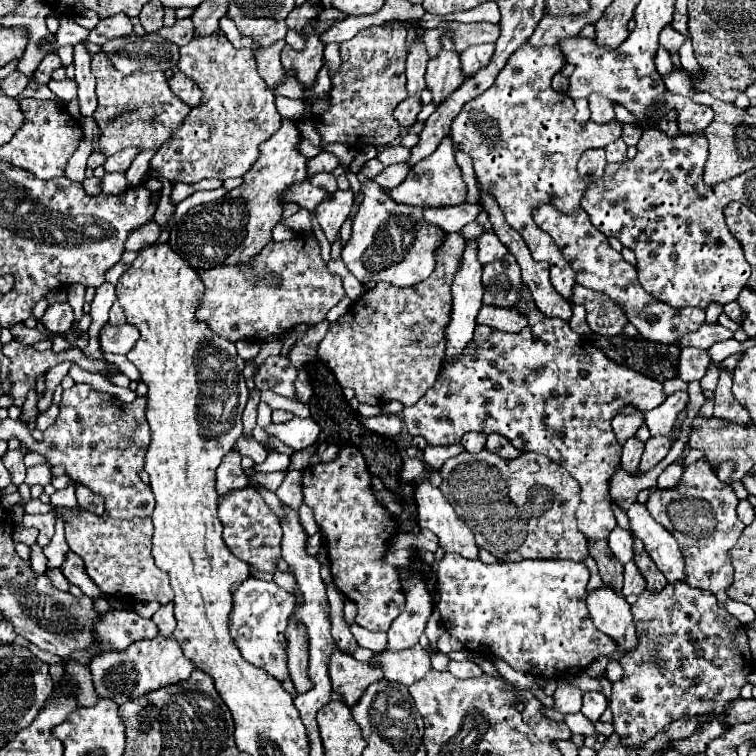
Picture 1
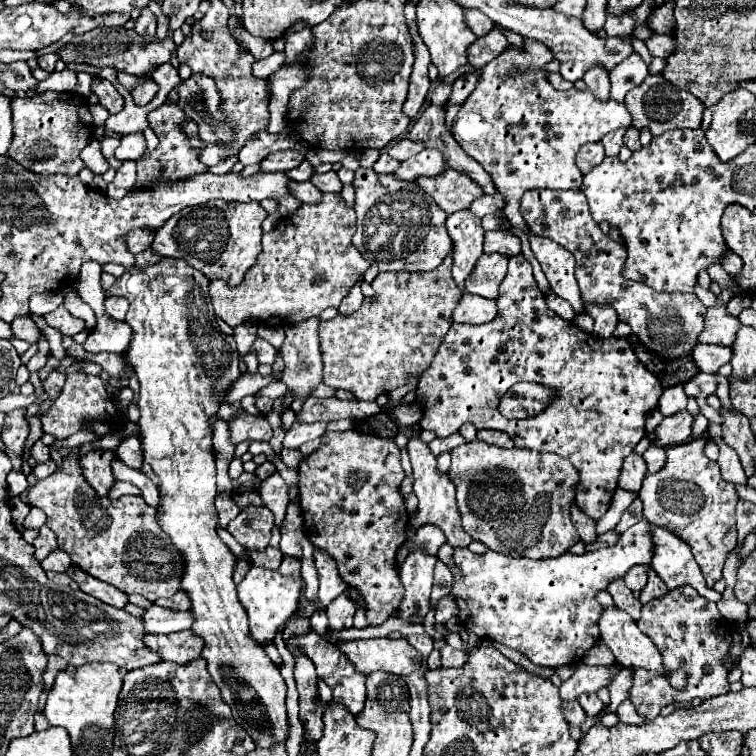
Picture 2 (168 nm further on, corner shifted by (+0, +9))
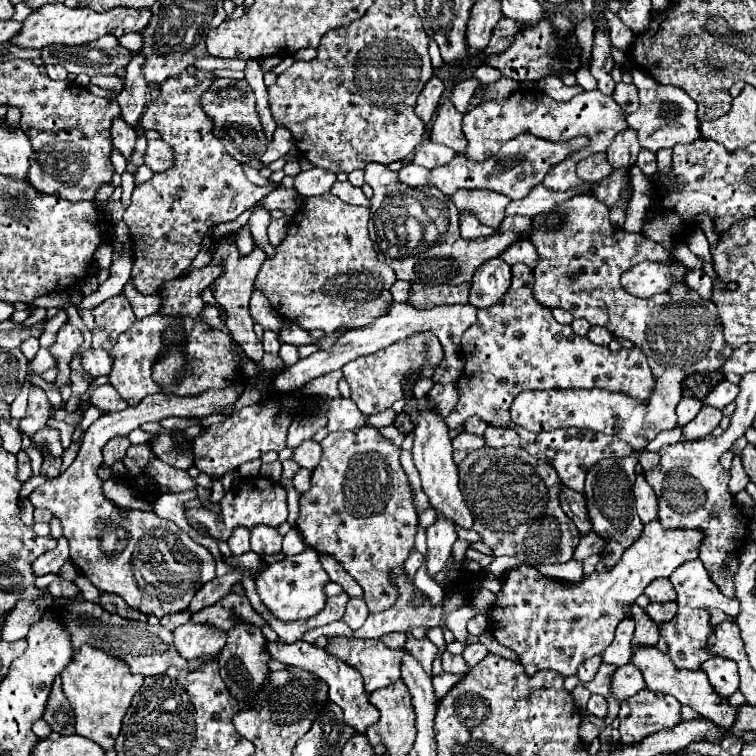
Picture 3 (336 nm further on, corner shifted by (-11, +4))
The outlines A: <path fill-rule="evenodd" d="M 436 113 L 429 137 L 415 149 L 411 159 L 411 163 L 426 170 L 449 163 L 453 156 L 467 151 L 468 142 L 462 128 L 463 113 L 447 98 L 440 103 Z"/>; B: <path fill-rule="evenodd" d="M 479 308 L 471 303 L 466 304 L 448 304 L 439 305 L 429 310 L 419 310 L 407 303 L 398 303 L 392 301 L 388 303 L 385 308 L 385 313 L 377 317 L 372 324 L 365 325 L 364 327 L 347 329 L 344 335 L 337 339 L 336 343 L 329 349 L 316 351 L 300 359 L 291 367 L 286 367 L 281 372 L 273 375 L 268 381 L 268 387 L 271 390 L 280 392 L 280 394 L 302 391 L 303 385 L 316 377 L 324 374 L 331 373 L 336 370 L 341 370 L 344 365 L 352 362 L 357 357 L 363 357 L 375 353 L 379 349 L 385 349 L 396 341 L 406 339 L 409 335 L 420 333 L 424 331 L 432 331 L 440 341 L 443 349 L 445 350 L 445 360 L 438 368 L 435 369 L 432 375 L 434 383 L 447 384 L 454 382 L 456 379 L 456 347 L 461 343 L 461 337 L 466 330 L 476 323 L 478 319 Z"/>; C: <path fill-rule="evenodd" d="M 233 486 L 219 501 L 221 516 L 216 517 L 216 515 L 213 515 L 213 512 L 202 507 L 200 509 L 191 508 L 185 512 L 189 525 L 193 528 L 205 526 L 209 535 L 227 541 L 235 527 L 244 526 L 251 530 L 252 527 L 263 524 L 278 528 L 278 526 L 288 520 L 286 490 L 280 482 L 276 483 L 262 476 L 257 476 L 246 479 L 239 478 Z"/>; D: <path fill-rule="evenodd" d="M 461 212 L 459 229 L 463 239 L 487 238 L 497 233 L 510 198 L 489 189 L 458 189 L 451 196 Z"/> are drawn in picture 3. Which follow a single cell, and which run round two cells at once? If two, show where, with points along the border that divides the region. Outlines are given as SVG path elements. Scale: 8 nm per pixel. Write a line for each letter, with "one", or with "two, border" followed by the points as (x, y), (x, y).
A: two, border (426, 138), (433, 142), (444, 144), (456, 153)
B: one
C: one
D: two, border (462, 213), (464, 211), (471, 213), (481, 222), (496, 230)

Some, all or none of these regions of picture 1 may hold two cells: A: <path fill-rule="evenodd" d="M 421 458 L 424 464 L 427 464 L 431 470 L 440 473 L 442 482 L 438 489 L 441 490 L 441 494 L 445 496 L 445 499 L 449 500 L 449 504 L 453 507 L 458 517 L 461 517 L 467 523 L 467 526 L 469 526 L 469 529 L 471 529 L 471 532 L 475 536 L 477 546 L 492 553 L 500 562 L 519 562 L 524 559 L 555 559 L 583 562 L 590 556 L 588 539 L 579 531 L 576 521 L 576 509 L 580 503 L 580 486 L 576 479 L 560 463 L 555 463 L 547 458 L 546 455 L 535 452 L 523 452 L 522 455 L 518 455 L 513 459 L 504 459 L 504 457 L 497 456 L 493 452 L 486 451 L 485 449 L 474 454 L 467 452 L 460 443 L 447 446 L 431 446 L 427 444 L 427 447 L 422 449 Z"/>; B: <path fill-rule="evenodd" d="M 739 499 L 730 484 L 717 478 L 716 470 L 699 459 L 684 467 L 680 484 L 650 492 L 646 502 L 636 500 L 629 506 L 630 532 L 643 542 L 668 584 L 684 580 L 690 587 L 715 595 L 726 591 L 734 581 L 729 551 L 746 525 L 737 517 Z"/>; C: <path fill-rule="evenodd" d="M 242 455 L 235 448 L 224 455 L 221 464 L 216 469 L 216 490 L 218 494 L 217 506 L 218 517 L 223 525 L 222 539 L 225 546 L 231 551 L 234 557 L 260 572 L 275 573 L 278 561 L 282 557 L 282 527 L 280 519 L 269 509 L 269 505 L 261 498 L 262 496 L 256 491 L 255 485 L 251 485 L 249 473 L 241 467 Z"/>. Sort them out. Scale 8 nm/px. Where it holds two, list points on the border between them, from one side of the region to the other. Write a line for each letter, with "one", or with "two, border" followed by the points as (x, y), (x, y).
A: two, border (465, 450), (451, 456), (438, 470)
B: two, border (646, 502), (645, 505), (648, 512), (676, 540), (684, 563), (684, 579)
C: two, border (250, 485), (242, 486), (239, 489), (231, 489), (224, 495), (218, 496)

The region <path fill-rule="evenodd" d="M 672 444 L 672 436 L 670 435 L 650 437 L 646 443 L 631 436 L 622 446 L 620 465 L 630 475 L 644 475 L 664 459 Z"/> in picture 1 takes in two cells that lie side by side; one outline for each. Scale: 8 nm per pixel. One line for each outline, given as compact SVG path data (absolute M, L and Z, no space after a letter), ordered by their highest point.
M670 435L650 437L645 443L644 453L635 475L641 476L653 470L653 467L656 467L669 453L672 444L672 436Z
M635 436L629 437L622 446L622 456L620 465L627 470L630 475L635 475L638 464L641 462L644 453L645 443L639 441Z

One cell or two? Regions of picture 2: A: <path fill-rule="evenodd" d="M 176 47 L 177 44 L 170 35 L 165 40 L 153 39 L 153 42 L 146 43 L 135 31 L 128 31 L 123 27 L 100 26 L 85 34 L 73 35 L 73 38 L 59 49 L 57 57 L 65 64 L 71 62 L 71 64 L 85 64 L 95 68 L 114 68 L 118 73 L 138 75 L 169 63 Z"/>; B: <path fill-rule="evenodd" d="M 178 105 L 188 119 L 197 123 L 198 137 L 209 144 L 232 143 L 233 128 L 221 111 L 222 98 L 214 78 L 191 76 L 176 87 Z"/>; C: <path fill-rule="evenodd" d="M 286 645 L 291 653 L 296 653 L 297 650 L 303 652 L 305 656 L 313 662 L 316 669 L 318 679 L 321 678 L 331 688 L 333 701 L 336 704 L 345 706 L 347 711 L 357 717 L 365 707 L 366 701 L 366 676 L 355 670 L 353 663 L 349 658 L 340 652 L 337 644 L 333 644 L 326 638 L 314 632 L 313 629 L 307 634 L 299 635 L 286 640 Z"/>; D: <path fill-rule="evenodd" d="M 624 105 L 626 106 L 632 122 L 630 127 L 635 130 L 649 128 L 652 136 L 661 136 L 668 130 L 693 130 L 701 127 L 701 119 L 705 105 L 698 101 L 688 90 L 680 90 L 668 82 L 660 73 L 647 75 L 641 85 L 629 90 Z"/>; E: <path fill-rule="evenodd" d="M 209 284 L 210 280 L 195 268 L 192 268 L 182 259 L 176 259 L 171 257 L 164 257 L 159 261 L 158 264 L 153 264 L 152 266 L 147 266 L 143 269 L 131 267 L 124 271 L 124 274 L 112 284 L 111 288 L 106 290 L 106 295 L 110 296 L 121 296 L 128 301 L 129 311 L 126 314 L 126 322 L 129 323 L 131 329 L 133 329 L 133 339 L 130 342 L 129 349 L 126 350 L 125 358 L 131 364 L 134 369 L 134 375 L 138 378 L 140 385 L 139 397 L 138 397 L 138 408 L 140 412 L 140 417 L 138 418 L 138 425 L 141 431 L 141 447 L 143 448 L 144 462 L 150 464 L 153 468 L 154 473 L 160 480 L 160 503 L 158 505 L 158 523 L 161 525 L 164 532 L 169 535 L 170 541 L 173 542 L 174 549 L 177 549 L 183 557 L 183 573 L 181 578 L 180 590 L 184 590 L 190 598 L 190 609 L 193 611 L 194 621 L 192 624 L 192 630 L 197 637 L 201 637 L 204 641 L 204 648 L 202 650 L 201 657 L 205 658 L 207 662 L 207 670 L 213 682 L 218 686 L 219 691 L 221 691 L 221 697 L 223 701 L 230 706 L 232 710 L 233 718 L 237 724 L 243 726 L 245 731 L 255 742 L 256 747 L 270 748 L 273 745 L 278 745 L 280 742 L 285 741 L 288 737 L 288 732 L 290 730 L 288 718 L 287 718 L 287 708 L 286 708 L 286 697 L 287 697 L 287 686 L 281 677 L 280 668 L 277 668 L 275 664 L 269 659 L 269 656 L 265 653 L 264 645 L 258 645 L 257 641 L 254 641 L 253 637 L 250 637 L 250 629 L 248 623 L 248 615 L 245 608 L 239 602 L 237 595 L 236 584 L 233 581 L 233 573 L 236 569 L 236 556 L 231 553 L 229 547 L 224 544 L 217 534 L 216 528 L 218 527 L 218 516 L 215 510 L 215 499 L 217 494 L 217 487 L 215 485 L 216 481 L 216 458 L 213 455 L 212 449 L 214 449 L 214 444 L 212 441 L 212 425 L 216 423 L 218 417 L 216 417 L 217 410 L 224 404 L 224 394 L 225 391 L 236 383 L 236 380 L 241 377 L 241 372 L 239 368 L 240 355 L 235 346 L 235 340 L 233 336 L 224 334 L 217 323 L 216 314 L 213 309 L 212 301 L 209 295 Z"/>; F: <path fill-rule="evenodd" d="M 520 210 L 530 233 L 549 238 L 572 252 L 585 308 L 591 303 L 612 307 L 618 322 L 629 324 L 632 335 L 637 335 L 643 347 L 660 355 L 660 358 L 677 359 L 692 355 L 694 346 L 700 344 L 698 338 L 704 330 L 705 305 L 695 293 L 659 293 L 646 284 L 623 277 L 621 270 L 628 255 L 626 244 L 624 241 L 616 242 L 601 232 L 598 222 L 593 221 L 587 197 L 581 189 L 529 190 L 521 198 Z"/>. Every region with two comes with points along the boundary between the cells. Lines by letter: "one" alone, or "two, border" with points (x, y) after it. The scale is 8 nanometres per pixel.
A: one
B: one
C: one
D: one
E: one
F: one

